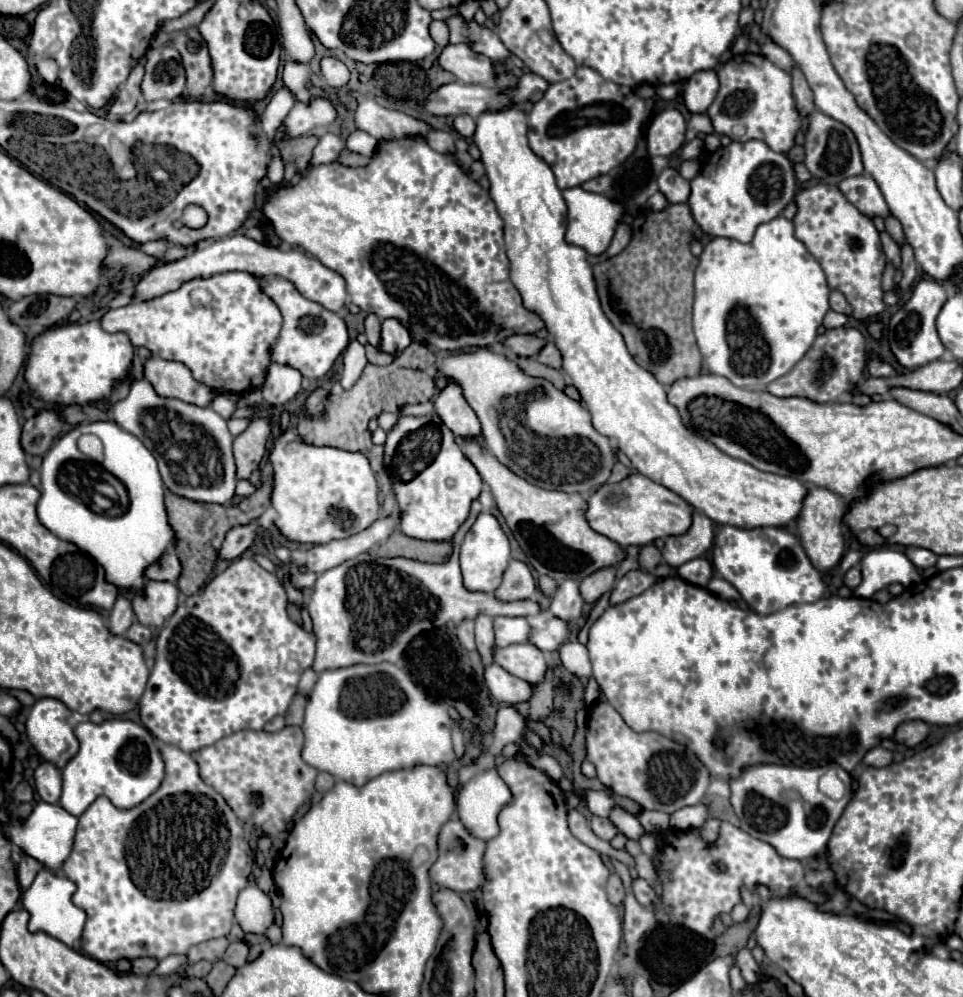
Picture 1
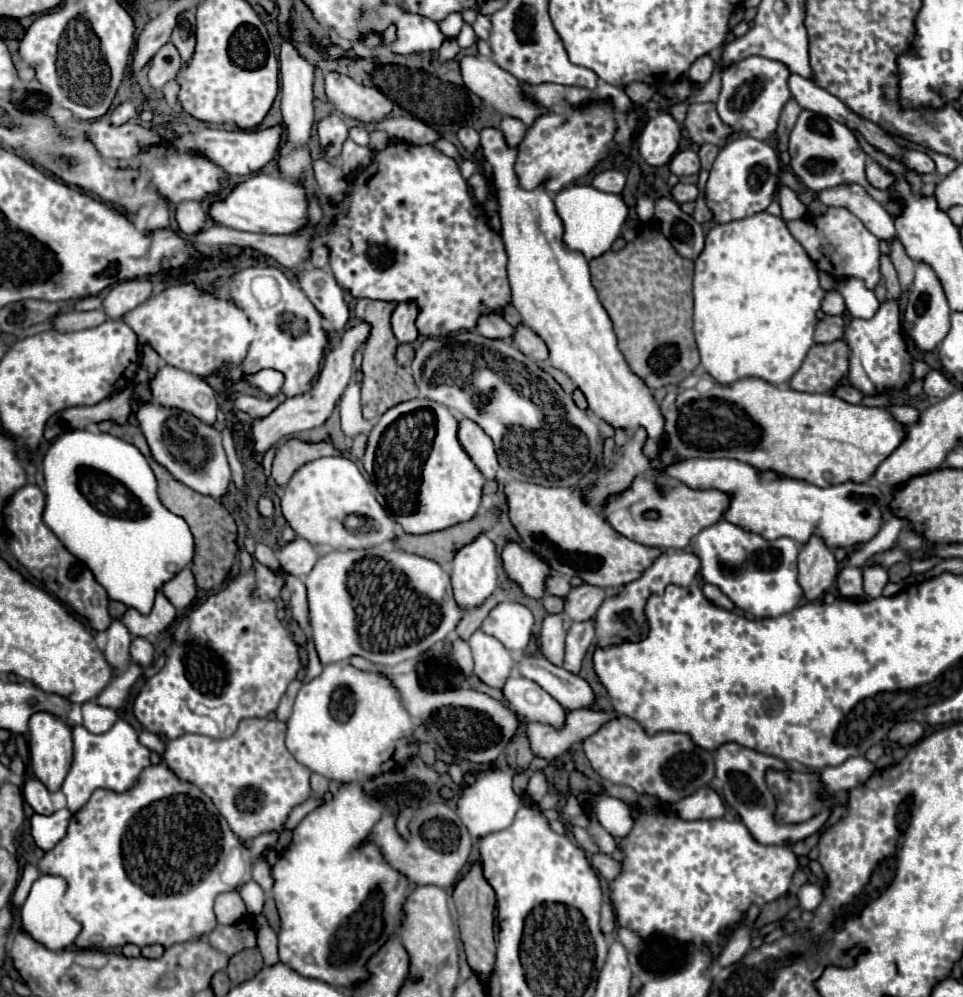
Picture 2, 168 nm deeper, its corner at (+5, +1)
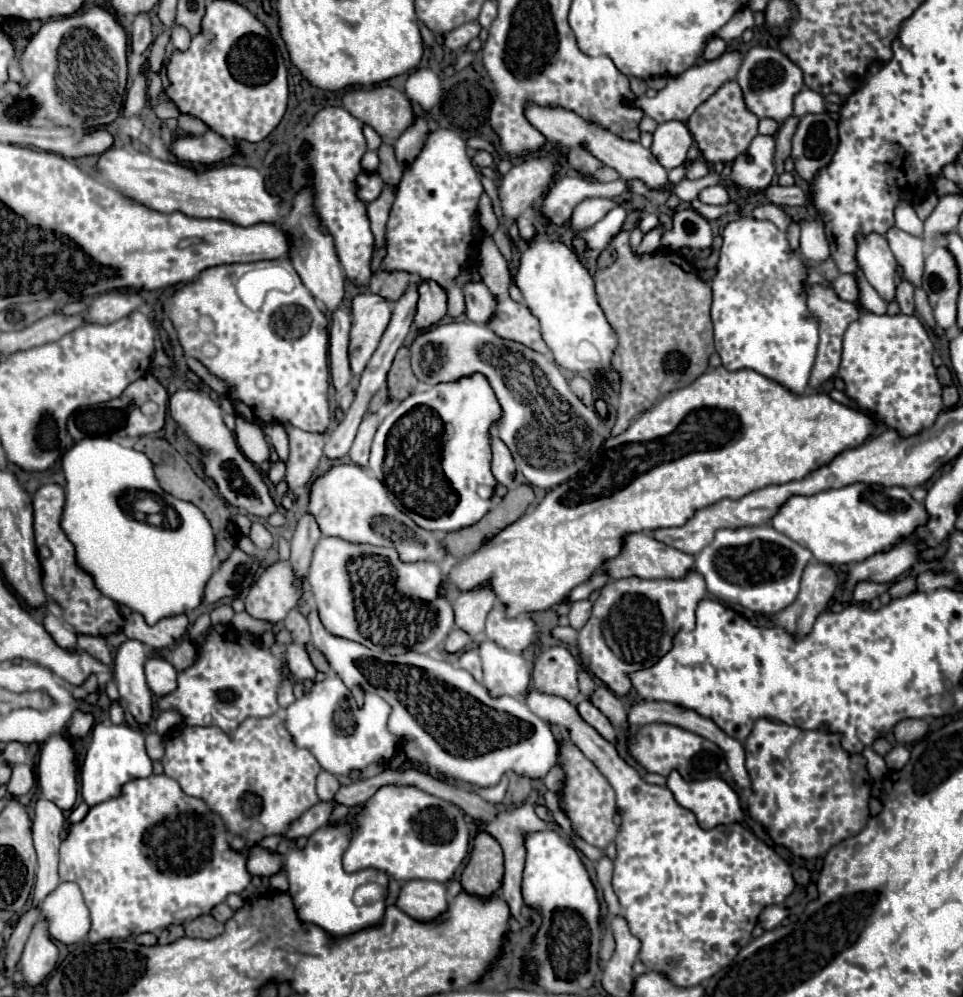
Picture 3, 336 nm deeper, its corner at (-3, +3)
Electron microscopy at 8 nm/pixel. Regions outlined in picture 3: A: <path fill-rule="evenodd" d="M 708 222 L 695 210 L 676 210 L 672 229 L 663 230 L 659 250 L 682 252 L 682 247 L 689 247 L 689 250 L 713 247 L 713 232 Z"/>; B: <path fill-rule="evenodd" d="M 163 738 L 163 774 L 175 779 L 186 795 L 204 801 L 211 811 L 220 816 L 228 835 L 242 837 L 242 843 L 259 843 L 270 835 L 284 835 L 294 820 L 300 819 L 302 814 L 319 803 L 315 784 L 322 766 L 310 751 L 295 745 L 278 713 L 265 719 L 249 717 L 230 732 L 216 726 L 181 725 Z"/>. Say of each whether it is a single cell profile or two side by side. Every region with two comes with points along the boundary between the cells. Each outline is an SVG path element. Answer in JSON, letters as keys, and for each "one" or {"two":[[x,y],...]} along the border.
{"A":"one","B":"one"}

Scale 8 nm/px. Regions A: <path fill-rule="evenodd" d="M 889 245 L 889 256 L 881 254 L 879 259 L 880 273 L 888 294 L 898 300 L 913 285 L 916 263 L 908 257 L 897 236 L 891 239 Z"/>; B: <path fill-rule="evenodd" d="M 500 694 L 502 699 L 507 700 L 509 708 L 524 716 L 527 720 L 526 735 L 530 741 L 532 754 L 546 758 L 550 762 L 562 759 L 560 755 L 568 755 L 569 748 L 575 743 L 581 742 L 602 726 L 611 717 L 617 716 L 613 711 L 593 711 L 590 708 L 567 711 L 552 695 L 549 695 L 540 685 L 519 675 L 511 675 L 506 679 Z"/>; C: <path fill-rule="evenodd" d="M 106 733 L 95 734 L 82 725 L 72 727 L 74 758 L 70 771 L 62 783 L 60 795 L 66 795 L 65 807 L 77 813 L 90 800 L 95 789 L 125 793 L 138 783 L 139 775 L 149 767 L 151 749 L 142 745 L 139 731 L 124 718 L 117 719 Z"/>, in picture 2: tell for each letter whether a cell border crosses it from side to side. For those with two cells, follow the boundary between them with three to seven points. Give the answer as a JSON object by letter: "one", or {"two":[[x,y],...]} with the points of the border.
{"A":{"two":[[889,256],[897,274],[899,285],[905,291]]},"B":{"two":[[567,711],[563,718],[563,723],[558,727],[542,722],[527,722]]},"C":"one"}

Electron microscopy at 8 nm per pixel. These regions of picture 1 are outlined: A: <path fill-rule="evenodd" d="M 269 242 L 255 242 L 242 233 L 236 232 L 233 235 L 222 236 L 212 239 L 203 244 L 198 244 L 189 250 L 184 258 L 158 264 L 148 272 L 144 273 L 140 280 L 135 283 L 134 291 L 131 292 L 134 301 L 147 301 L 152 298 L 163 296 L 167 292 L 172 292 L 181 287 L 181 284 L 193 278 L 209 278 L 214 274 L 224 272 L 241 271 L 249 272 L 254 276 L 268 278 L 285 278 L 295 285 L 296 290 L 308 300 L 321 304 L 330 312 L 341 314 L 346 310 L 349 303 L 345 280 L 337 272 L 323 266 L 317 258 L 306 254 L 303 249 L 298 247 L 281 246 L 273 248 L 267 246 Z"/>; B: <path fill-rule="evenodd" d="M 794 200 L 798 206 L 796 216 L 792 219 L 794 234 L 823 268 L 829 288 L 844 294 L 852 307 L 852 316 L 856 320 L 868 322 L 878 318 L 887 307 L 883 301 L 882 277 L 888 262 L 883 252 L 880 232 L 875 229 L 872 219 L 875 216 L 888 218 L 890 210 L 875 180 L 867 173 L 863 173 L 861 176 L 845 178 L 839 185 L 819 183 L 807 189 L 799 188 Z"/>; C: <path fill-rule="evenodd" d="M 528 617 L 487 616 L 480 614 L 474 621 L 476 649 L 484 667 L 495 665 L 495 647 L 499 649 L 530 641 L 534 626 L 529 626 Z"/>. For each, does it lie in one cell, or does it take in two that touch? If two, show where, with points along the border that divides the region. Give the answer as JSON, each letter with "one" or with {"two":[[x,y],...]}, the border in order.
{"A":"one","B":{"two":[[838,185],[839,192],[849,202],[864,215],[872,218]]},"C":{"two":[[493,617],[492,626],[496,646]]}}

